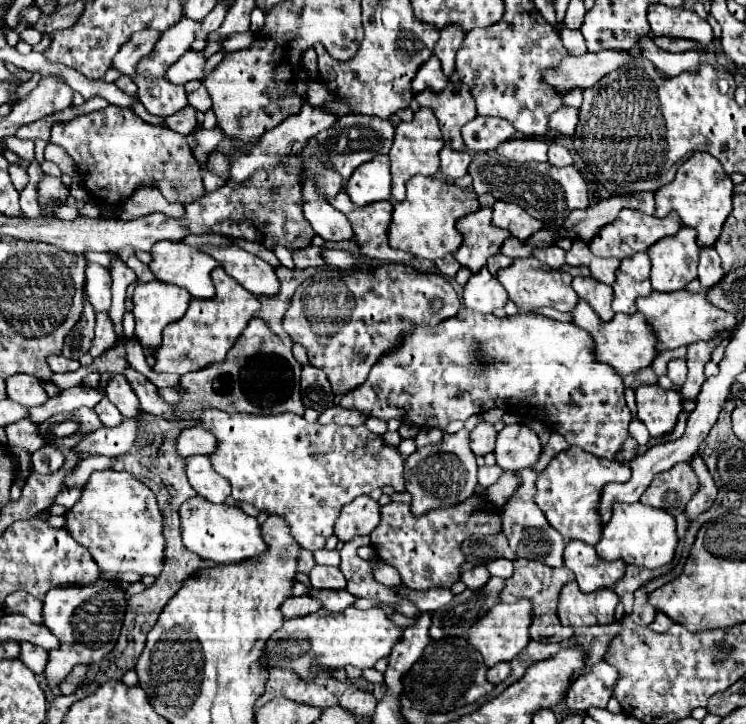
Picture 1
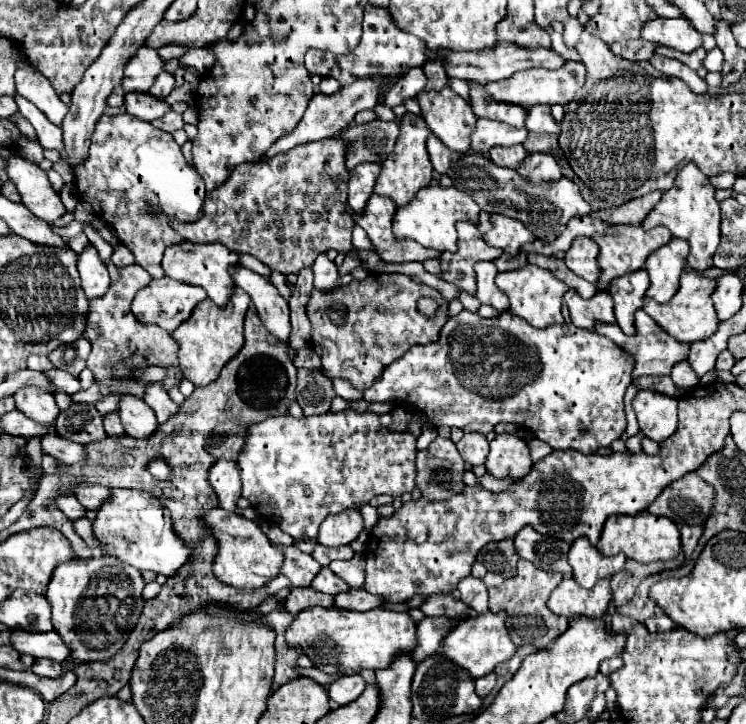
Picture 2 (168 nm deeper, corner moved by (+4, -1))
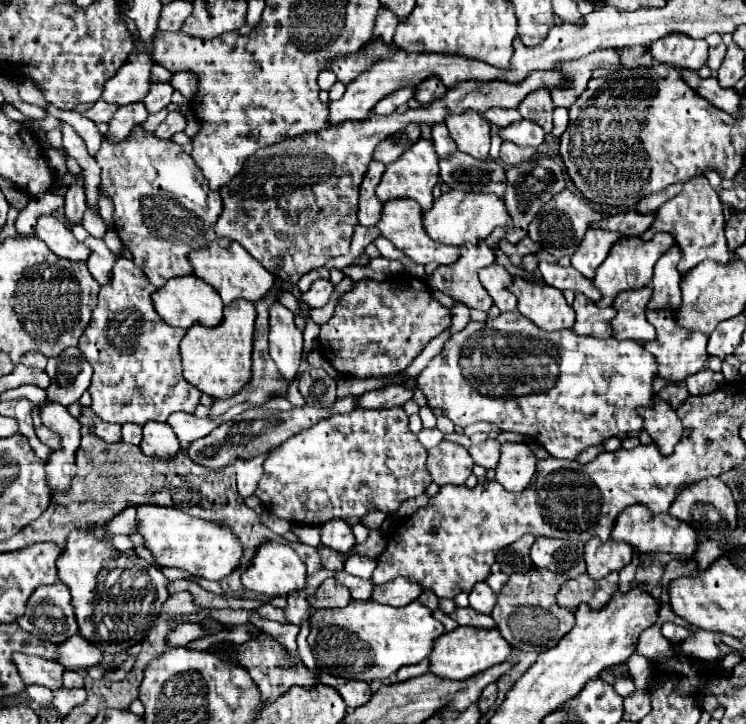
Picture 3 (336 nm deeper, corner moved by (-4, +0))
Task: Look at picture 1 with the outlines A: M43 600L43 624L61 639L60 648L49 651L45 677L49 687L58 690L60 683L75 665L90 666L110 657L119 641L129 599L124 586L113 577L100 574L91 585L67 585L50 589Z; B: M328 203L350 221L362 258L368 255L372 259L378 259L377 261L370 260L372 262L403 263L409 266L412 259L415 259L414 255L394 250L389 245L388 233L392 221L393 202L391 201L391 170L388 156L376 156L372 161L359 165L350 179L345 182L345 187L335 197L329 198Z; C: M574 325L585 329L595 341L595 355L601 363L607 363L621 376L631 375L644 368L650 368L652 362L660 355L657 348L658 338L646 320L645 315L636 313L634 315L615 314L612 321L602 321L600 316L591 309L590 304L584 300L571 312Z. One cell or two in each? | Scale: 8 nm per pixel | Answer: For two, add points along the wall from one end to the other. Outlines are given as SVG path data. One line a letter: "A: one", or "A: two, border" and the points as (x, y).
A: one
B: two, border (343, 188), (349, 198), (358, 205), (382, 199), (390, 200)
C: one

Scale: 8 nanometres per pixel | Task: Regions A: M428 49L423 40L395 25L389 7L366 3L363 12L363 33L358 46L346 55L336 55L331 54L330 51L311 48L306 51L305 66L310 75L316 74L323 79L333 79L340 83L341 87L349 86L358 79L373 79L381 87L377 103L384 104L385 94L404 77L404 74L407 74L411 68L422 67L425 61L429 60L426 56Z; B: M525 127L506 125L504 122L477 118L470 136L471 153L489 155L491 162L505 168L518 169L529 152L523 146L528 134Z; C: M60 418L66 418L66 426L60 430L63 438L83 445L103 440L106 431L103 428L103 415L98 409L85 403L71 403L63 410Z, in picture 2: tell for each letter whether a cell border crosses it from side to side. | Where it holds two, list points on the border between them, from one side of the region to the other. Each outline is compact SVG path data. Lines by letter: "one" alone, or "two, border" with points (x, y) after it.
A: one
B: two, border (522, 144), (495, 145), (488, 153)
C: one

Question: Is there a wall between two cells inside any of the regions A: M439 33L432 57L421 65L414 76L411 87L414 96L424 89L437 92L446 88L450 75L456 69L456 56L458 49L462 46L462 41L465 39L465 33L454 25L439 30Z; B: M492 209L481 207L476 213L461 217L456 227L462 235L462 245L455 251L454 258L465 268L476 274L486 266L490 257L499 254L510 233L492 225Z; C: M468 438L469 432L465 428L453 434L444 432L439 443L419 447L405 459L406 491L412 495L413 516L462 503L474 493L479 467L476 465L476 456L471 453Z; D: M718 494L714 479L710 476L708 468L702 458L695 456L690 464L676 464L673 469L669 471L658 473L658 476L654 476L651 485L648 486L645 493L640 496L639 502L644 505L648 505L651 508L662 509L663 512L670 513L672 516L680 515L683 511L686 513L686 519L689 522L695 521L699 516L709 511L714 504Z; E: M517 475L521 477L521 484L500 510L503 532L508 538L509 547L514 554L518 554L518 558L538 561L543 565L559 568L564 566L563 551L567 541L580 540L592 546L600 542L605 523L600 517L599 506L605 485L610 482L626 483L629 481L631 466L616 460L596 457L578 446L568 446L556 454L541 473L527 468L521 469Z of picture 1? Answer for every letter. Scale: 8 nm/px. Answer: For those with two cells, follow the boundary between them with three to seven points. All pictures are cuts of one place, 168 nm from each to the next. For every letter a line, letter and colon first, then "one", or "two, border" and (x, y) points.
A: two, border (433, 53), (438, 60), (443, 74), (448, 78)
B: one
C: one
D: two, border (689, 464), (696, 474), (700, 486), (689, 499), (685, 511)
E: two, border (539, 473), (535, 478), (535, 492), (532, 500), (545, 519), (566, 541)

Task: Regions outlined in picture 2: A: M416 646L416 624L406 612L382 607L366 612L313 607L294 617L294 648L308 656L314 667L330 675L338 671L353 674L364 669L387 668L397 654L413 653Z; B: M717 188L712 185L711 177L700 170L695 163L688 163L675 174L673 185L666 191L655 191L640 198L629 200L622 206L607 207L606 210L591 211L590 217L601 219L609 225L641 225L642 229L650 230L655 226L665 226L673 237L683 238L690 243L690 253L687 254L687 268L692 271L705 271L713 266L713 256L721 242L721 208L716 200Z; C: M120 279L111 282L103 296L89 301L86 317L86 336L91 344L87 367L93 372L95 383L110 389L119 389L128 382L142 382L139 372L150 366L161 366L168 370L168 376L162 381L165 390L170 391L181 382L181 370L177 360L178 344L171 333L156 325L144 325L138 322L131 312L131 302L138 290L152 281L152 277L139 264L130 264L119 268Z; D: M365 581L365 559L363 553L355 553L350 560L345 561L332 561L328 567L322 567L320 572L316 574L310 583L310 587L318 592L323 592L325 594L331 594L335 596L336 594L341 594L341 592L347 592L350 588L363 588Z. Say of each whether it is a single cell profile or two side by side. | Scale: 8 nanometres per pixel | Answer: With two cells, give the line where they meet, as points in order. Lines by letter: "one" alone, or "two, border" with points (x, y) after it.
A: one
B: two, border (663, 191), (659, 200), (645, 216), (641, 225)
C: one
D: two, border (327, 567), (339, 576), (351, 586)

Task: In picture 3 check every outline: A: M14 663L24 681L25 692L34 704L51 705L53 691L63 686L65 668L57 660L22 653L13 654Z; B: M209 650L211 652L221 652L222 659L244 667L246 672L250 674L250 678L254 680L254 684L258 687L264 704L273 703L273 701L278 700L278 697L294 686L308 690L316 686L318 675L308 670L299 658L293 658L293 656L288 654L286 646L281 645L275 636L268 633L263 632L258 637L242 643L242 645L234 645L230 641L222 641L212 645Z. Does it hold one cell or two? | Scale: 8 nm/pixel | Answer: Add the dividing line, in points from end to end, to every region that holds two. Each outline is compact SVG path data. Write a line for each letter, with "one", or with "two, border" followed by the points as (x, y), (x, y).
A: two, border (25, 686), (27, 684), (40, 684), (46, 686), (52, 692)
B: one

